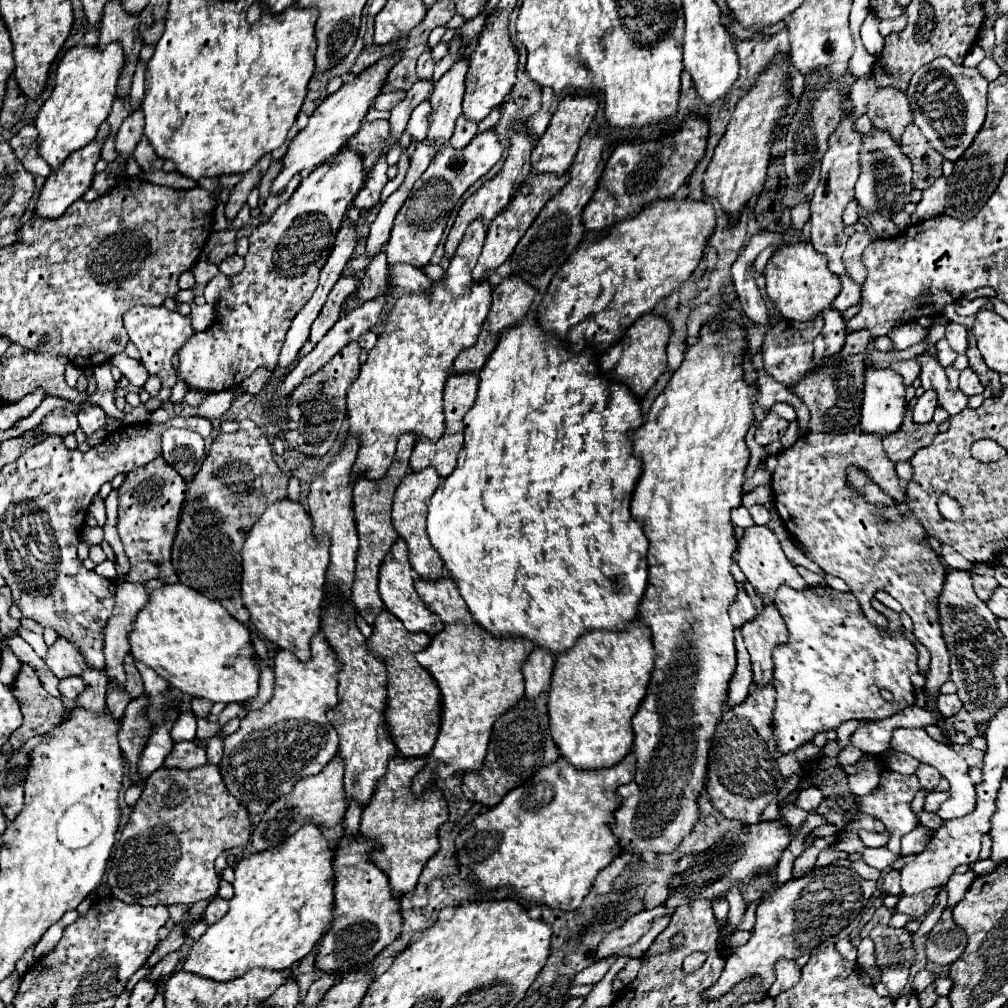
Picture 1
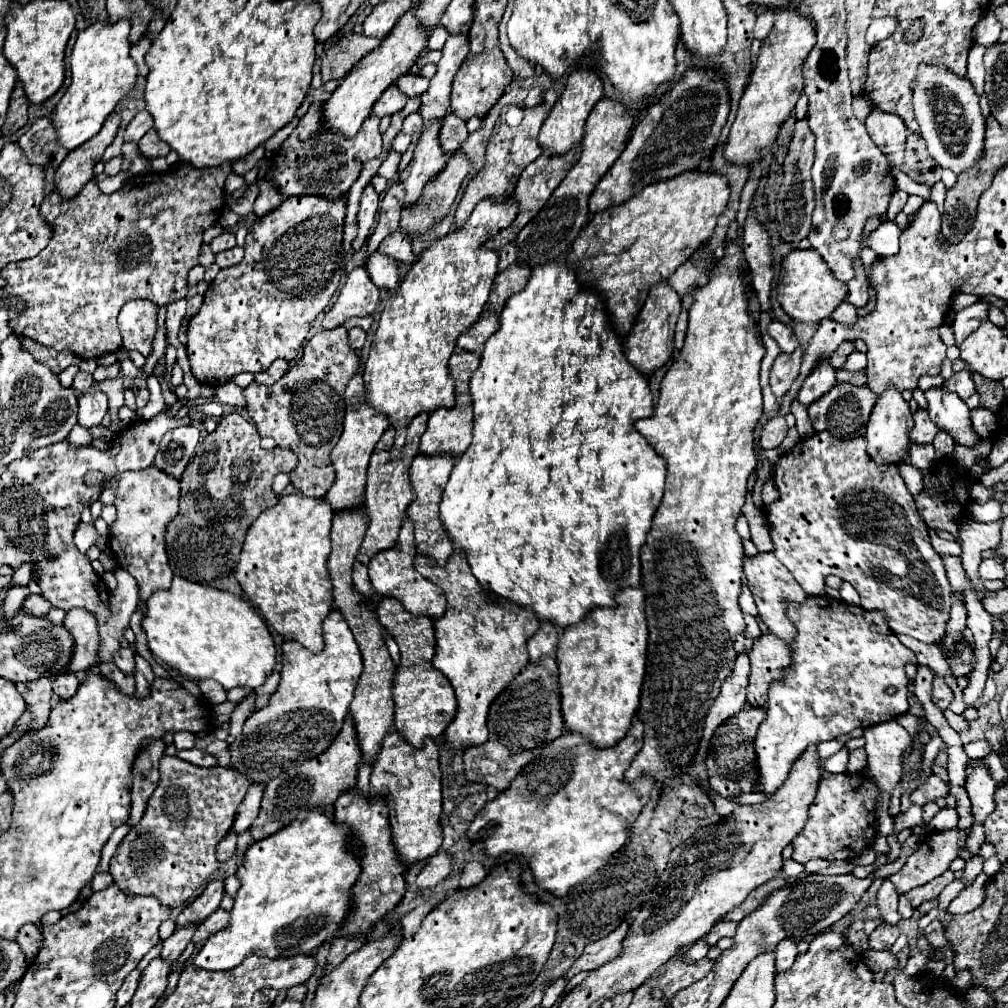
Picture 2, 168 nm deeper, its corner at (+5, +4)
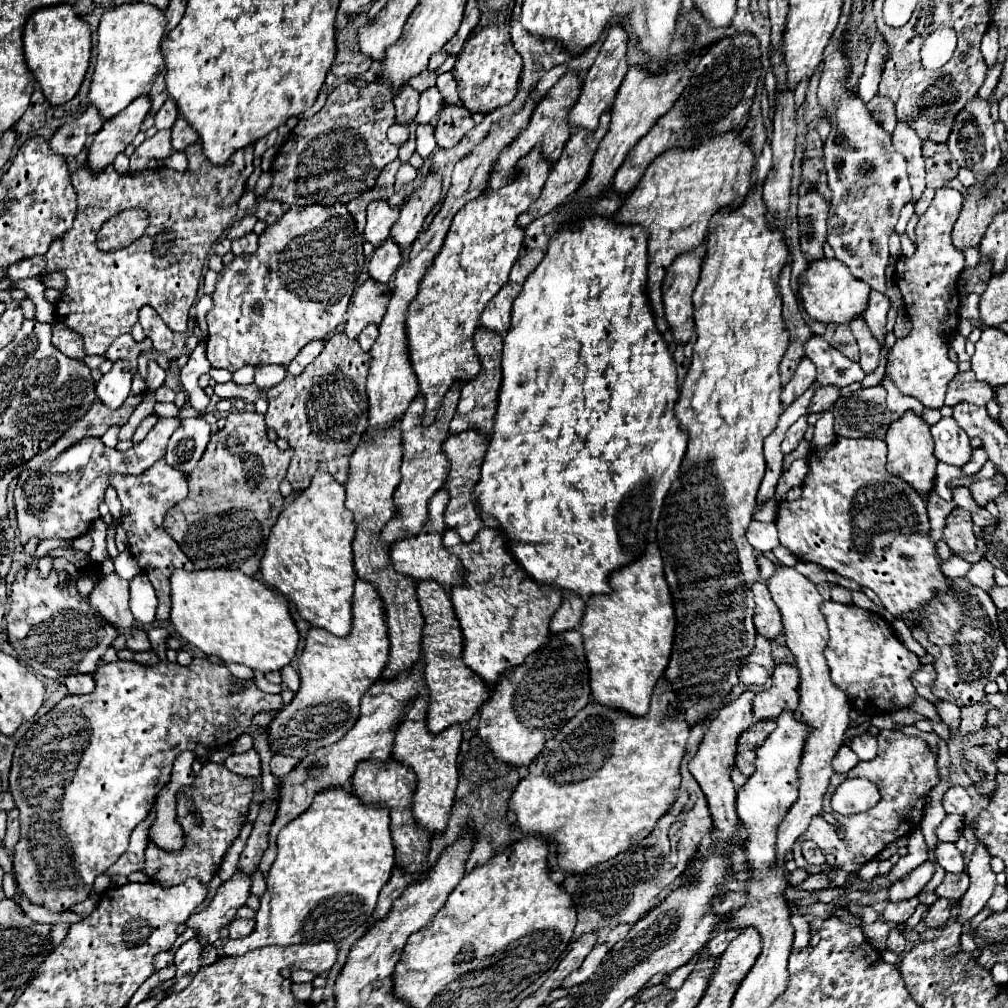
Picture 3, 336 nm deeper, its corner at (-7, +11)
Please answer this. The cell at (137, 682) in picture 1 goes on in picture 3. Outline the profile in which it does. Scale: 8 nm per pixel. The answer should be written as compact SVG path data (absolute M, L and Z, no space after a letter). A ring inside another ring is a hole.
M132 627L126 633L126 647L132 651L148 651L150 649L150 641L148 641L148 633L140 627Z

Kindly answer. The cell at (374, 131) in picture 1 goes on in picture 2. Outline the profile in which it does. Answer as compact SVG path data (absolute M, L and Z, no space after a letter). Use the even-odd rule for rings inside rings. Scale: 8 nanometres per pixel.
M306 112L306 116L300 120L300 124L294 128L294 132L284 140L282 148L276 152L276 156L272 160L274 184L286 198L304 196L304 194L318 194L318 196L334 198L334 196L346 194L350 190L350 186L354 184L354 180L360 176L364 162L368 162L370 158L374 158L382 152L382 134L380 134L378 126L380 126L380 118L372 114L368 120L364 120L362 130L352 140L346 142L346 148L342 148L342 142L340 142L340 146L336 150L330 148L328 158L324 160L324 138L314 136L314 140L310 140L308 112Z

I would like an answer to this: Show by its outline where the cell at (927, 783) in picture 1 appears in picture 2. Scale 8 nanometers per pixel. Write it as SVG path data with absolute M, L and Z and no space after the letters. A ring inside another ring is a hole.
M930 774L914 792L910 792L910 800L914 804L922 804L924 806L930 800L936 800L940 796L946 796L946 792L948 792L946 784L936 774Z

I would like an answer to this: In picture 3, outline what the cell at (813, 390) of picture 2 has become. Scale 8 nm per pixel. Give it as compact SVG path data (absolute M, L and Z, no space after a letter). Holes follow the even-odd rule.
M818 387L812 397L812 403L808 405L808 411L810 413L824 413L824 411L832 409L834 401L838 399L838 393L840 393L838 387Z

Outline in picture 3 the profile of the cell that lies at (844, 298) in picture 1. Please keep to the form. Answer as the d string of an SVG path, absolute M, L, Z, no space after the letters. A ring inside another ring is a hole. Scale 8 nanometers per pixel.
M862 317L854 319L848 323L852 333L858 339L858 347L860 347L860 367L864 369L864 373L874 373L878 363L880 363L880 345L876 343L876 339L872 337L872 333L868 331L868 325L864 323Z

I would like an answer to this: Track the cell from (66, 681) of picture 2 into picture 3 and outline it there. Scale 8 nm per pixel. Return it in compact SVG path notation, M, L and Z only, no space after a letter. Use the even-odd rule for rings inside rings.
M70 675L64 679L64 685L72 695L88 695L94 689L94 679L92 675Z

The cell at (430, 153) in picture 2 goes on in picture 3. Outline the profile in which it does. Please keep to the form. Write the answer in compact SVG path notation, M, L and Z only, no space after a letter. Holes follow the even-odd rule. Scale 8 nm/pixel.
M432 173L424 177L424 183L418 191L408 199L408 203L400 209L400 219L392 227L392 239L400 245L400 249L408 249L418 237L424 219L432 211L432 207L440 199L440 179Z

